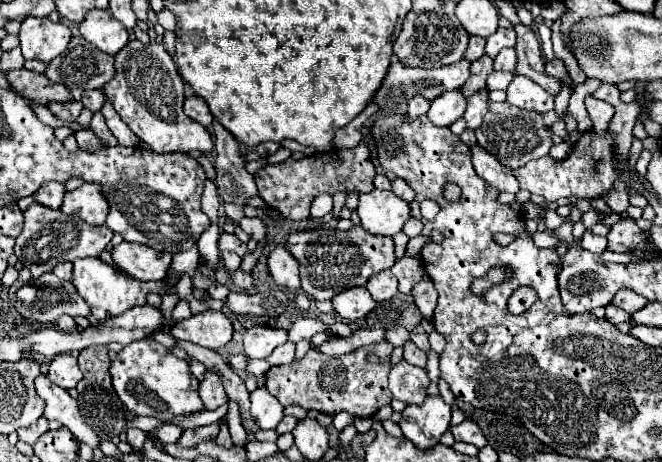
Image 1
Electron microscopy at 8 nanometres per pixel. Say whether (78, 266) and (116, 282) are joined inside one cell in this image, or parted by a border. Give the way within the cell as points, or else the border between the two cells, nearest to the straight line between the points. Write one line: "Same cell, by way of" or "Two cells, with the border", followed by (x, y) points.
Same cell, by way of (88, 266)

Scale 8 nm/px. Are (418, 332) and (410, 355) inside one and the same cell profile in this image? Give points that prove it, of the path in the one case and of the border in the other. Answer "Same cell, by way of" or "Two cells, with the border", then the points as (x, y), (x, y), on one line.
Two cells, with the border (410, 340), (419, 349), (422, 349), (426, 352)

